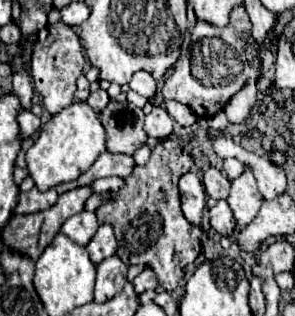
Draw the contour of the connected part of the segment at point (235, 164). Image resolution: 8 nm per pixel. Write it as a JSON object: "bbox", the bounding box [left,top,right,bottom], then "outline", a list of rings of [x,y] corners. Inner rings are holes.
{"bbox":[224,159,244,179],"outline":[[[224,159],[224,171],[230,179],[236,179],[238,175],[244,173],[244,165],[238,159]]]}

